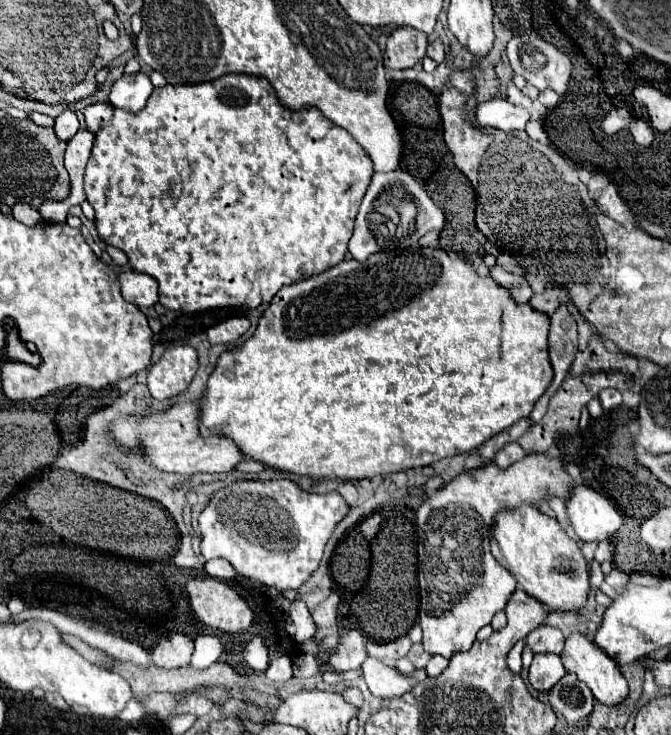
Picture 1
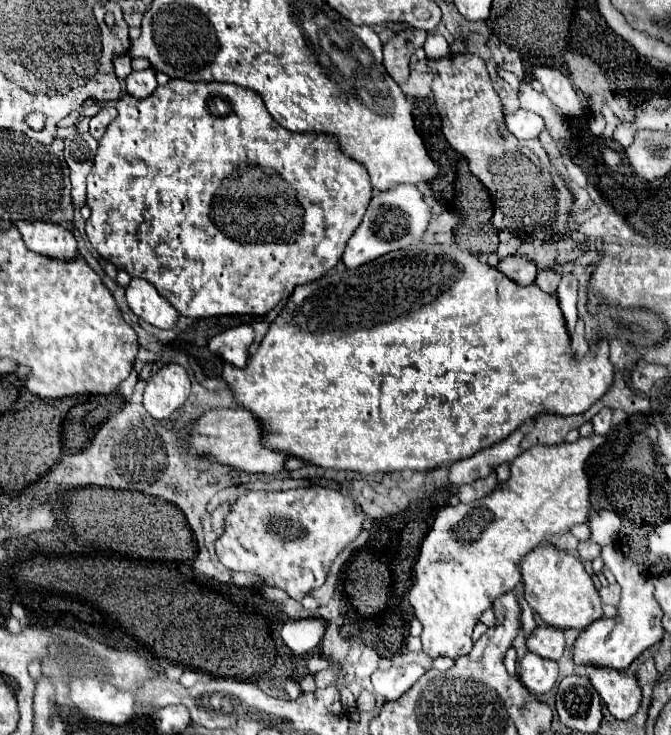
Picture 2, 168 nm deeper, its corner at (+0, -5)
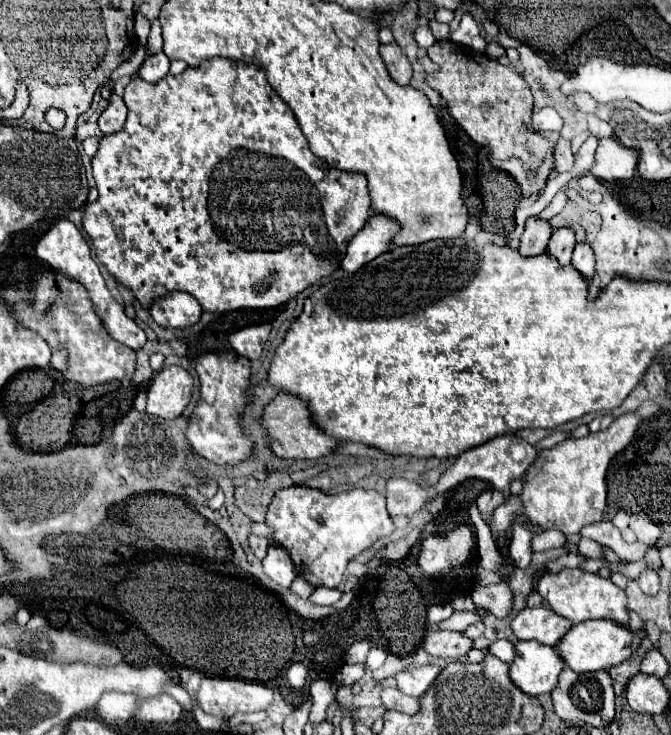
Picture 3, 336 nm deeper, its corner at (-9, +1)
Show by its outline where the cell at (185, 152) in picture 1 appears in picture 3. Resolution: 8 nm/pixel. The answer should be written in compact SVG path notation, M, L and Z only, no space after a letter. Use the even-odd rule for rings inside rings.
M213 57L209 61L203 61L199 67L187 67L181 75L167 75L157 83L147 83L141 77L133 77L125 87L123 99L129 109L125 127L115 135L105 135L99 141L97 155L93 157L93 177L99 197L97 201L85 205L85 233L91 239L97 261L105 265L109 275L119 285L125 285L145 309L173 291L191 293L201 301L201 307L211 313L279 307L297 297L309 285L339 269L347 243L365 227L371 213L371 199L367 193L365 177L355 173L339 173L337 169L323 165L323 161L311 153L293 111L269 85L263 69L243 61Z

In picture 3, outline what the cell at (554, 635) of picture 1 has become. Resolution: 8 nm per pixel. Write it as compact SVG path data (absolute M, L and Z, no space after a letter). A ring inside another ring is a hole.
M549 605L533 609L525 607L511 621L511 629L519 639L535 639L551 647L555 645L555 641L559 641L559 637L563 637L563 633L567 633L569 627L571 621L557 615Z

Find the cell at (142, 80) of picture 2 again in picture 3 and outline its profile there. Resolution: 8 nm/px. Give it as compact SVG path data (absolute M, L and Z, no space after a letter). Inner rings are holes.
M159 51L159 53L155 53L155 55L151 55L151 57L145 59L145 63L143 63L141 69L139 69L139 77L143 77L145 81L155 83L155 81L159 81L163 75L169 73L169 63L171 63L171 61L165 57L165 53Z

